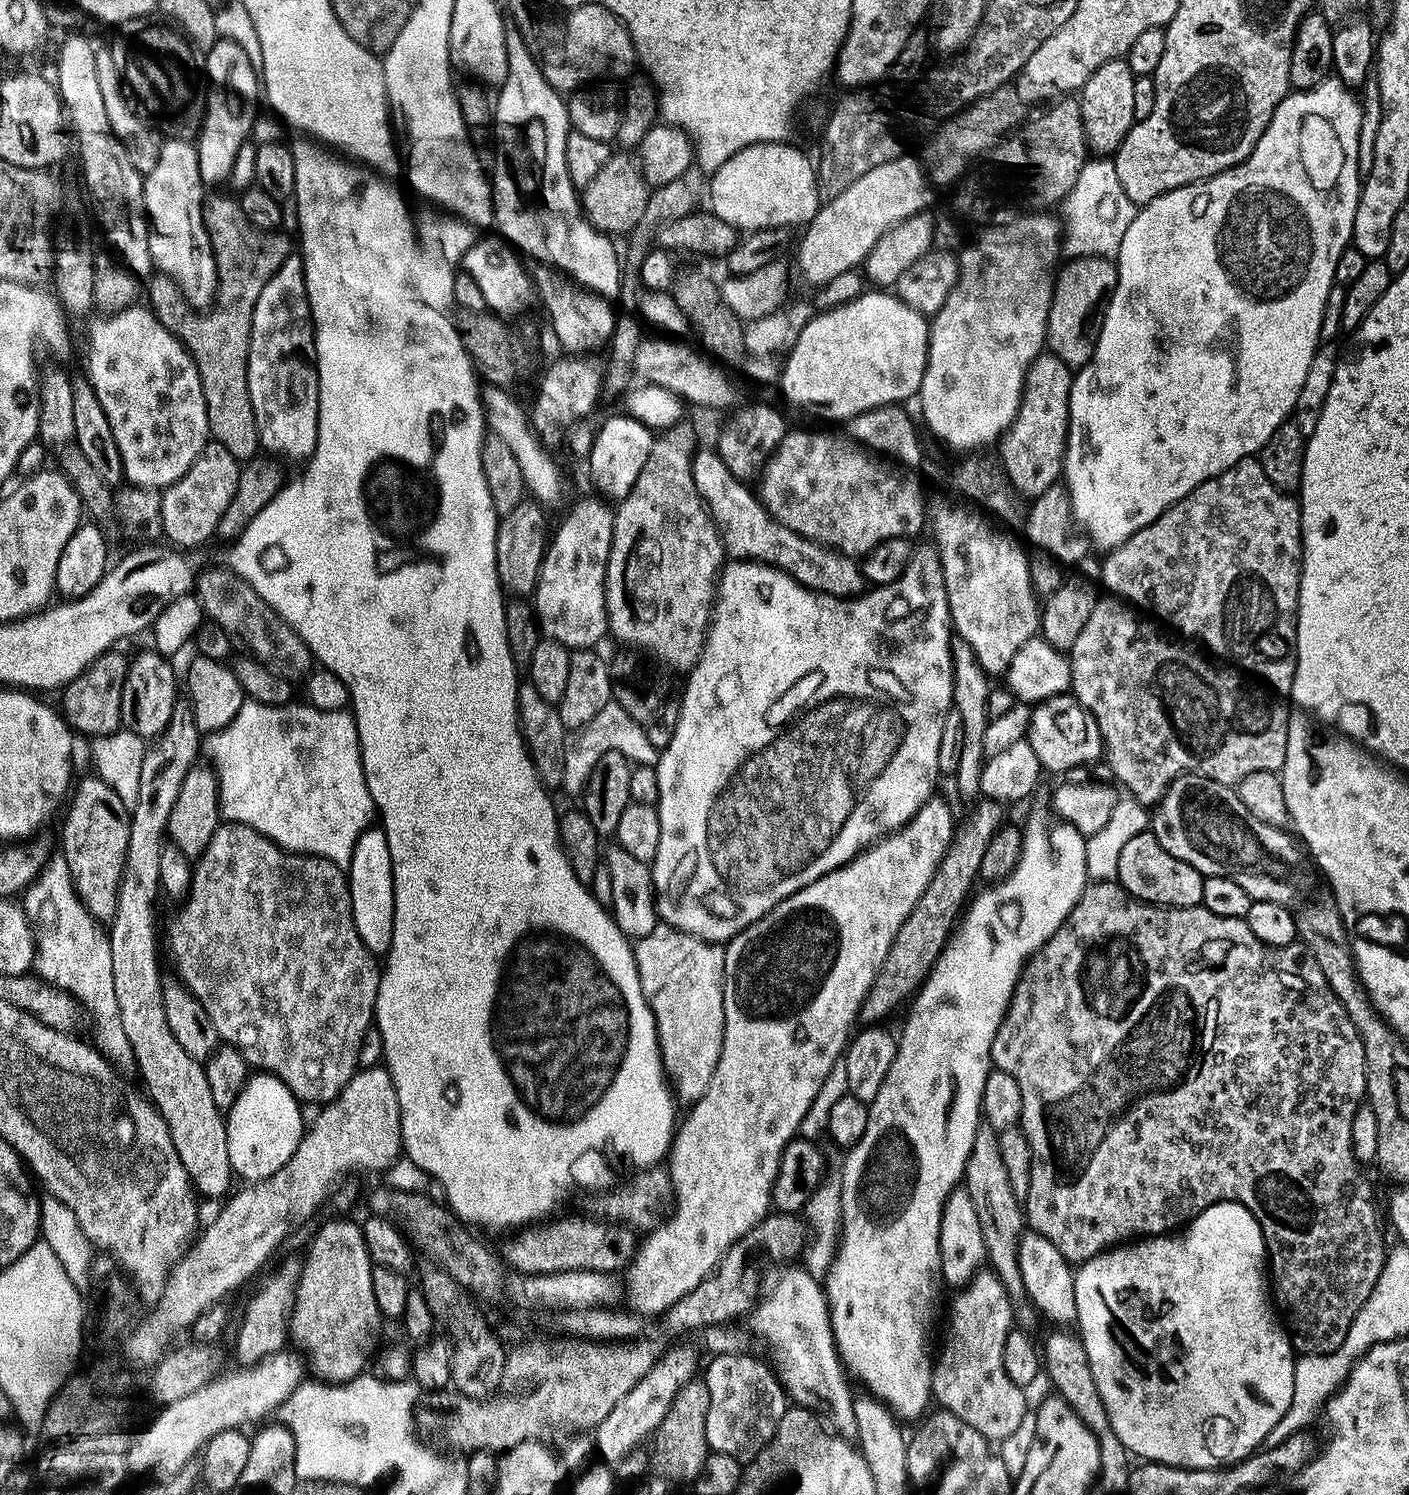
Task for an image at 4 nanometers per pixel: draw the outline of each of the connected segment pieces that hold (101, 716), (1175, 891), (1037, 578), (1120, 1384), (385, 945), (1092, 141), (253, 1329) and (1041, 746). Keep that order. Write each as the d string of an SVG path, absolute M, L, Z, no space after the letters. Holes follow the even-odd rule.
M109 650L97 656L82 674L78 674L78 678L74 678L62 689L68 696L68 706L62 710L64 719L77 733L85 732L88 738L110 736L122 728L120 703L130 660L116 651Z
M1145 830L1126 842L1118 856L1115 879L1129 897L1149 906L1195 908L1203 905L1202 886L1205 876L1194 866L1174 858L1151 831Z
M1063 483L1052 484L1050 490L1031 501L1022 531L1028 535L1027 543L1032 543L1040 551L1030 560L1032 586L1041 597L1047 598L1051 592L1058 590L1058 586L1066 579L1066 572L1060 569L1060 564L1076 564L1087 554L1088 548L1090 549L1089 541L1082 535L1081 529L1072 517L1072 503ZM1051 555L1056 556L1057 561Z
M1211 1204L1205 1212L1199 1212L1197 1216L1192 1217L1187 1227L1179 1234L1156 1234L1151 1238L1140 1238L1135 1242L1125 1243L1123 1246L1109 1247L1090 1257L1086 1261L1086 1268L1088 1281L1085 1284L1083 1281L1078 1300L1083 1307L1084 1304L1088 1307L1088 1365L1092 1368L1094 1382L1098 1386L1098 1394L1104 1403L1110 1426L1122 1446L1126 1446L1133 1457L1140 1456L1136 1458L1141 1461L1173 1464L1175 1468L1222 1468L1253 1455L1267 1441L1270 1430L1274 1430L1276 1423L1286 1414L1292 1401L1293 1376L1296 1369L1289 1333L1282 1327L1270 1303L1270 1292L1266 1287L1264 1232L1256 1219L1241 1204Z
M369 826L358 838L352 851L352 863L346 872L348 893L352 895L352 917L362 942L373 954L387 953L392 945L392 919L394 918L394 886L392 885L392 859L388 839L383 827Z
M1127 59L1111 60L1085 82L1079 89L1078 101L1081 108L1081 118L1084 120L1085 138L1089 149L1096 154L1112 154L1119 148L1126 134L1136 123L1134 118L1134 82L1136 75L1130 70Z
M299 1259L284 1260L264 1281L260 1289L248 1300L244 1308L244 1317L240 1320L240 1329L236 1332L236 1364L252 1365L285 1347L288 1318L295 1300L296 1285L300 1280L302 1264Z
M1071 694L1039 701L1032 708L1026 739L1030 746L1034 746L1034 754L1038 754L1041 769L1047 771L1049 768L1052 772L1064 772L1067 768L1088 764L1102 756L1100 727L1092 713L1084 709Z

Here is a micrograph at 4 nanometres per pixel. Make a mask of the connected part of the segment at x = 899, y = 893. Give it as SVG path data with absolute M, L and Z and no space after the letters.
M933 798L916 811L915 816L907 824L897 827L891 834L877 839L873 848L865 847L859 854L851 857L847 862L819 876L813 884L800 888L792 896L787 896L767 912L761 920L741 927L736 937L724 948L724 1039L720 1041L720 1057L712 1075L712 1081L703 1096L691 1105L692 1113L683 1117L682 1123L675 1129L672 1147L666 1157L668 1176L672 1179L672 1192L676 1195L676 1213L665 1224L660 1224L648 1237L639 1241L634 1255L631 1257L628 1268L628 1300L633 1309L639 1313L663 1313L672 1301L686 1294L698 1286L707 1276L711 1276L716 1265L724 1258L725 1252L733 1244L743 1241L745 1234L756 1227L765 1216L769 1215L772 1202L772 1184L780 1169L780 1156L784 1148L800 1131L802 1118L810 1110L820 1088L820 1081L830 1074L830 1070L843 1057L850 1037L853 1035L852 1023L860 1012L860 1007L865 1007L868 991L876 980L876 972L886 958L902 922L914 910L918 898L932 881L940 859L948 850L954 835L952 824L952 808L944 800Z

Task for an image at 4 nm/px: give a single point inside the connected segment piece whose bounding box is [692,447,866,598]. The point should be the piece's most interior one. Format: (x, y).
(749, 533)

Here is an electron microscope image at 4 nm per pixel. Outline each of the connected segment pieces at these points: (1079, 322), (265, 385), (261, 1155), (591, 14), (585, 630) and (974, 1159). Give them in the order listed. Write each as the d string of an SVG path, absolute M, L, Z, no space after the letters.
M1073 256L1064 263L1059 265L1052 285L1046 348L1062 358L1069 368L1079 370L1090 362L1098 346L1104 312L1112 298L1112 291L1116 289L1120 269L1115 259L1106 256Z
M293 254L284 259L282 266L262 286L262 294L258 294L258 302L252 311L252 333L250 334L250 350L248 351L248 378L250 403L254 410L254 418L257 420L257 432L260 439L260 447L269 457L281 458L285 456L288 460L300 460L304 462L311 457L312 452L316 449L316 439L318 438L318 398L320 397L320 379L316 373L316 334L314 331L314 321L312 318L312 307L308 304L308 295L306 294L306 278L304 277L304 258L299 254Z
M271 1074L249 1075L244 1089L240 1092L239 1098L226 1112L226 1123L228 1126L228 1153L232 1163L233 1173L240 1176L244 1182L255 1182L270 1178L294 1154L294 1150L299 1146L300 1139L304 1137L306 1131L306 1120L300 1117L301 1105L295 1096L291 1095L285 1084L280 1082L277 1076Z
M586 2L571 9L567 15L564 45L542 60L543 72L550 86L568 94L589 82L599 81L596 80L599 76L627 77L637 67L636 47L632 45L628 28L620 21L620 17L606 10L606 6Z
M597 499L578 501L569 510L568 517L557 528L555 525L540 567L540 578L536 582L534 609L539 629L547 639L556 640L569 650L592 650L597 647L596 636L592 633L592 608L600 610L604 607L604 579L616 517L615 511L607 508L608 504L603 499Z
M987 1126L976 1129L976 1137L968 1155L968 1164L964 1167L962 1184L968 1189L970 1202L974 1202L974 1210L978 1213L978 1226L982 1226L986 1260L991 1271L999 1276L1005 1288L1022 1289L1018 1246L1020 1237L1026 1231L1026 1217L1021 1201L1010 1186L1008 1171L1005 1163L1002 1162L1002 1150L998 1146L998 1135Z

